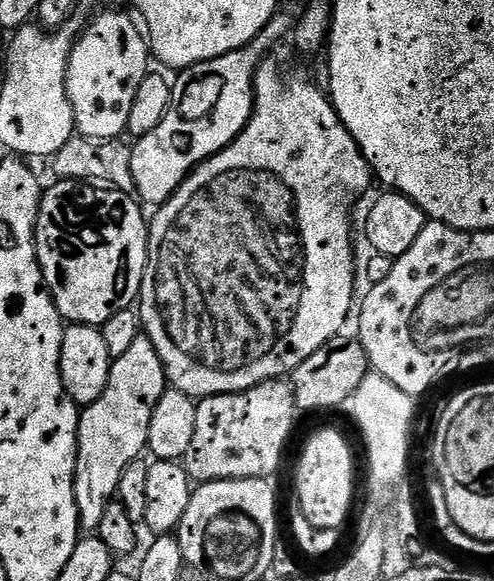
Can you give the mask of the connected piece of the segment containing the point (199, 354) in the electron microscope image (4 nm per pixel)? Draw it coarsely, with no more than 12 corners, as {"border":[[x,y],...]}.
{"border":[[263,59],[250,124],[155,210],[144,334],[173,390],[343,334],[370,166]]}

